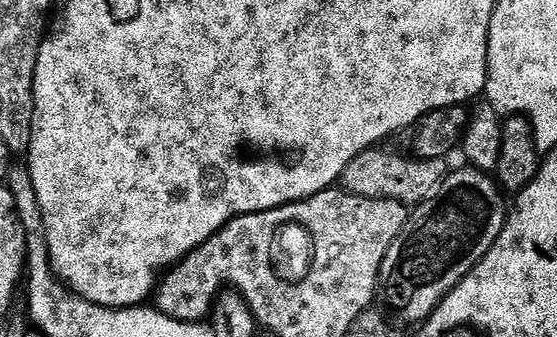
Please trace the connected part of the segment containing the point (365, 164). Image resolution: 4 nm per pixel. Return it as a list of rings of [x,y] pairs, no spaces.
[[[380,149],[364,152],[363,155],[354,157],[350,165],[341,173],[338,180],[343,190],[351,195],[361,195],[371,199],[393,199],[405,205],[415,205],[422,199],[436,192],[446,174],[444,159],[391,159],[383,155]]]

